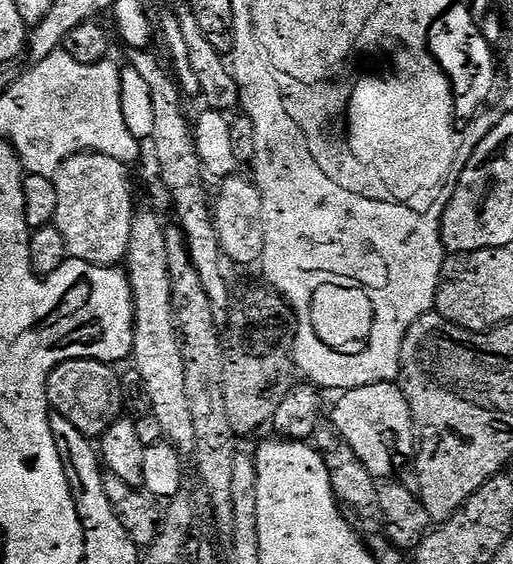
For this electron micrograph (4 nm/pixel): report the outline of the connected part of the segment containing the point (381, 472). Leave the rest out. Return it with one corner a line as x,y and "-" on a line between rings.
398,383
348,388
335,404
333,427
353,446
365,466
377,478
391,478
398,468
408,467
417,451
415,423

